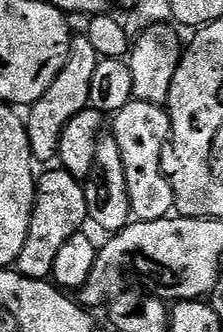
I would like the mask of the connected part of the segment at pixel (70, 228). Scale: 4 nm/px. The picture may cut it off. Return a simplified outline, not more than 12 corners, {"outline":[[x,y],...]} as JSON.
{"outline":[[37,176],[18,274],[49,280],[56,257],[87,226],[83,180]]}

